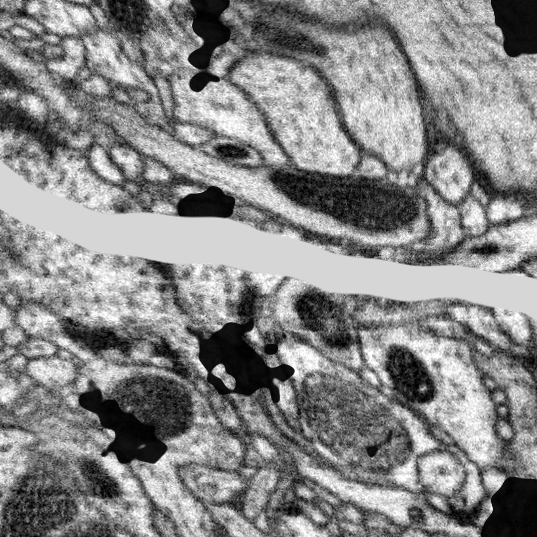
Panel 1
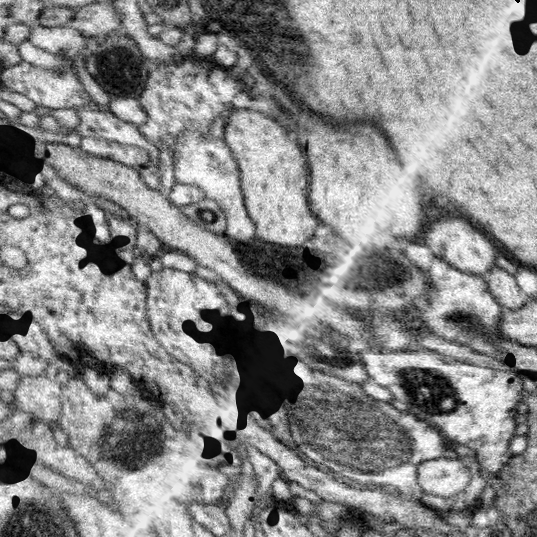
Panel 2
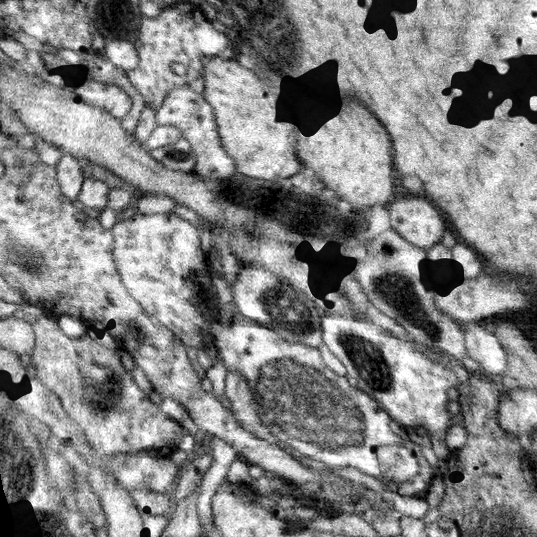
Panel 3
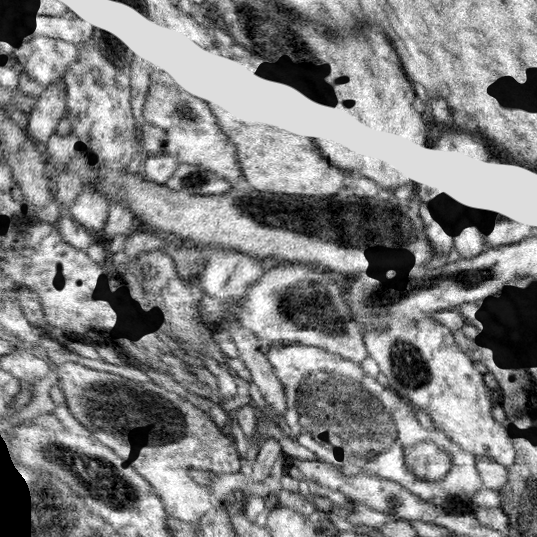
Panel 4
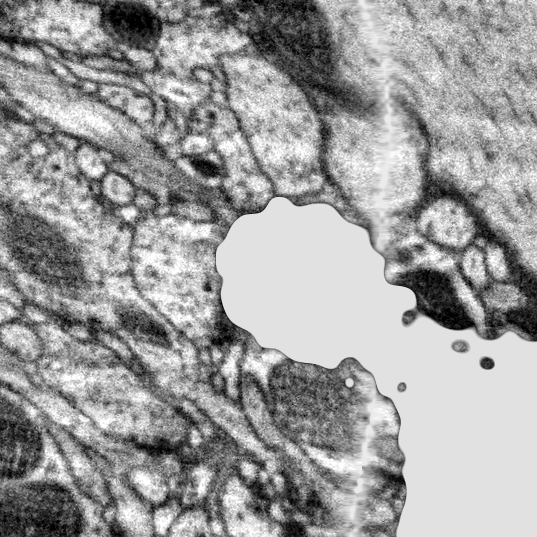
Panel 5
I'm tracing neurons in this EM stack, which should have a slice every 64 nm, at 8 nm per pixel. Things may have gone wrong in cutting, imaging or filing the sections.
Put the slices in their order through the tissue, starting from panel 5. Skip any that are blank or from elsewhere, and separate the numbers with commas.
5, 3, 2, 1, 4

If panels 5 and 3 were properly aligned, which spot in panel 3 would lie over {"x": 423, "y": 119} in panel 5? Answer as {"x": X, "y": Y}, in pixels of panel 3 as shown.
{"x": 392, "y": 134}

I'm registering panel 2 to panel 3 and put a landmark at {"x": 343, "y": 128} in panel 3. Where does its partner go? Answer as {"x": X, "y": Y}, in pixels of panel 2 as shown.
{"x": 356, "y": 168}

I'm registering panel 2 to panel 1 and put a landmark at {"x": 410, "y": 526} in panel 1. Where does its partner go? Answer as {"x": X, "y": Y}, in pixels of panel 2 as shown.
{"x": 403, "y": 527}

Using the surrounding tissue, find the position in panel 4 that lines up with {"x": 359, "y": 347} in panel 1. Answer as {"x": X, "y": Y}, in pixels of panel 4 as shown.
{"x": 360, "y": 334}

